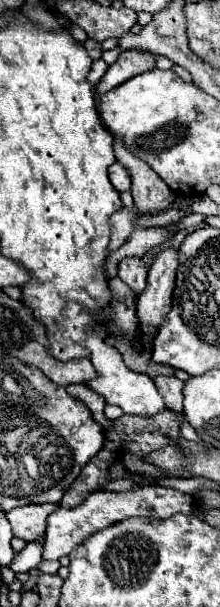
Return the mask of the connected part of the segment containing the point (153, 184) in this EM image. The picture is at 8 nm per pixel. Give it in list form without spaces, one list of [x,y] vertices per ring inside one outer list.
[[[114,137],[114,153],[116,159],[130,171],[130,191],[134,195],[134,205],[144,209],[142,213],[158,213],[174,205],[174,193],[170,191],[170,187],[158,177],[158,173],[154,173],[154,169],[146,161],[126,149],[122,137]]]

